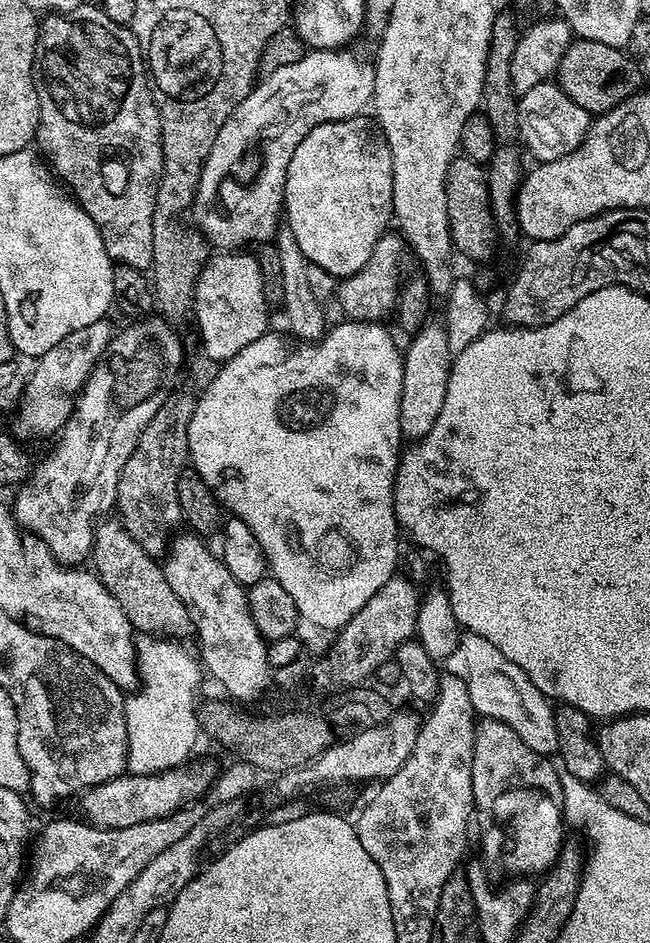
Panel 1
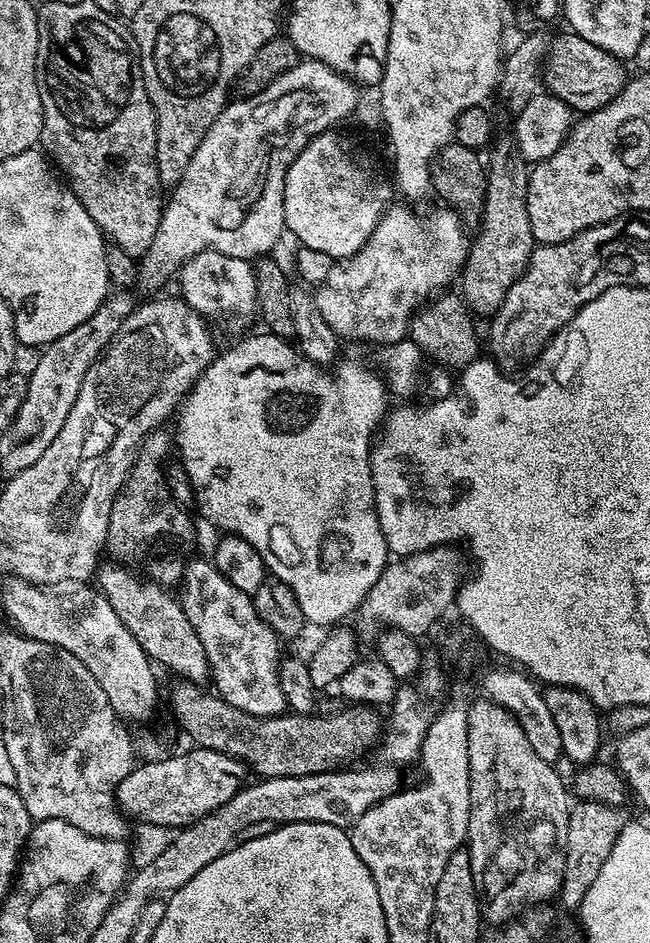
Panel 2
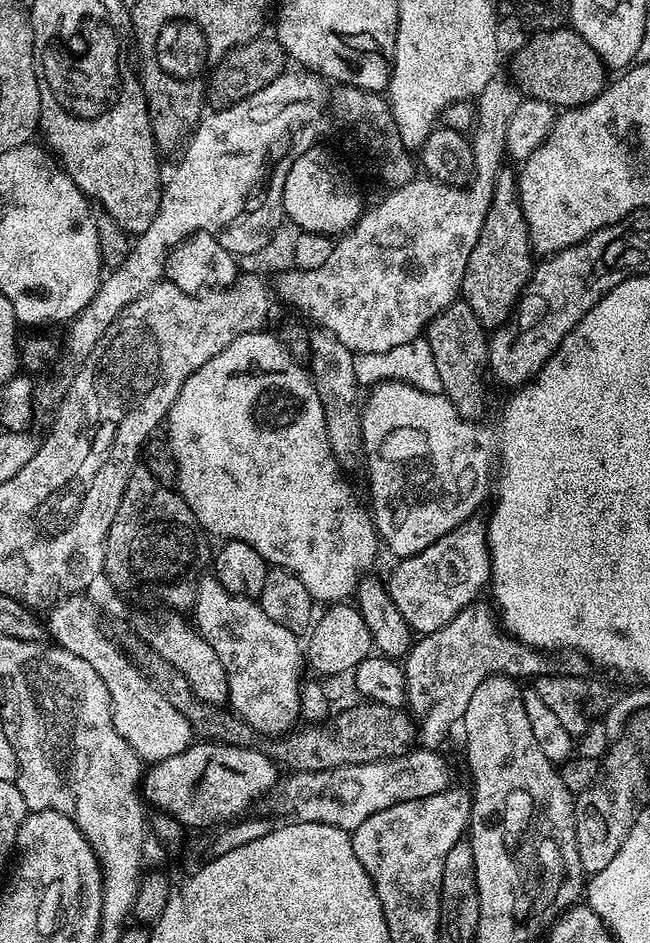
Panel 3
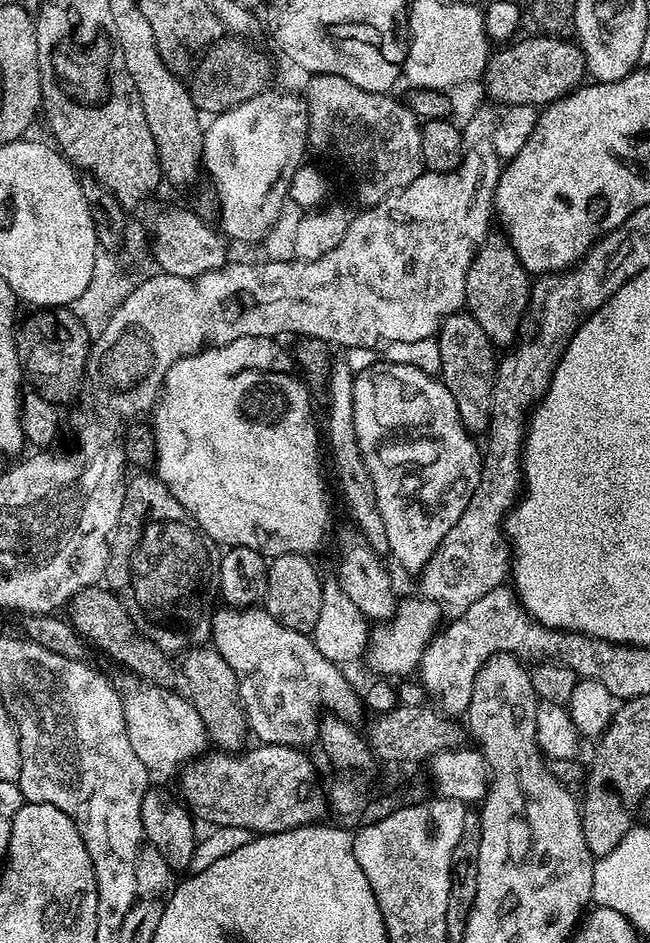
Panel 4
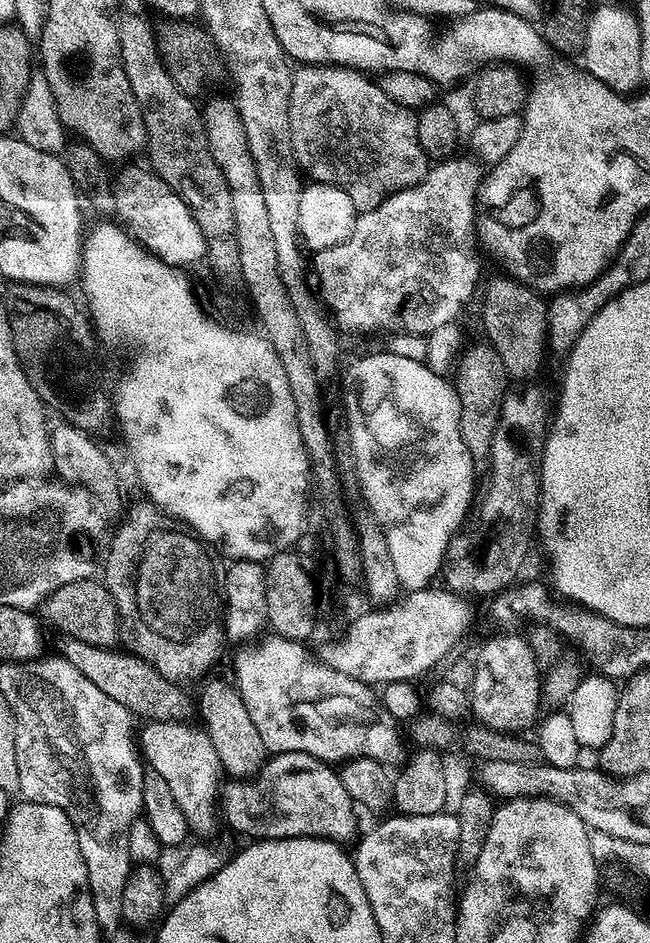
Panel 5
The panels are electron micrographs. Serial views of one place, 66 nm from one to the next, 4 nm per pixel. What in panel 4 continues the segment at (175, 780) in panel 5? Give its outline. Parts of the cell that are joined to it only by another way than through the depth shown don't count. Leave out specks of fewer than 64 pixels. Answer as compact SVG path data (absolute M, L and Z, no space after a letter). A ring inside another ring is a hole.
M139 678L128 679L130 680L119 681L118 684L126 718L126 734L134 754L138 754L142 766L146 766L149 773L175 773L197 759L209 747L208 731L191 700L181 693L180 697L176 690L155 687Z

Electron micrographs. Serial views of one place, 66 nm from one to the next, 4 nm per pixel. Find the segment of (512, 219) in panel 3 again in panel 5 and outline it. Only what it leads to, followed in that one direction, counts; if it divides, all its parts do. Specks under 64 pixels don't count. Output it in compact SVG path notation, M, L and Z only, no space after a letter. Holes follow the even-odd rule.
M511 274L496 276L486 284L482 288L484 305L480 308L480 320L488 335L485 336L487 343L498 350L498 358L502 358L509 377L528 376L539 366L540 354L546 350L548 306L545 297Z

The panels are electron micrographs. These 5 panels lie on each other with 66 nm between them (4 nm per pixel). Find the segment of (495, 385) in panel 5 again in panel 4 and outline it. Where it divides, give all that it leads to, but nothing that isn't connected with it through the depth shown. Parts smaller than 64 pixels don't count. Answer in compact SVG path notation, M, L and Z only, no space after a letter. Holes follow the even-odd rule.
M461 310L444 319L444 325L438 333L438 341L441 350L438 376L444 381L446 390L450 390L454 406L458 406L458 418L462 426L470 434L487 433L492 421L494 380L498 363L498 352L492 339L486 334L486 330L482 330L482 326L478 326L471 314Z

